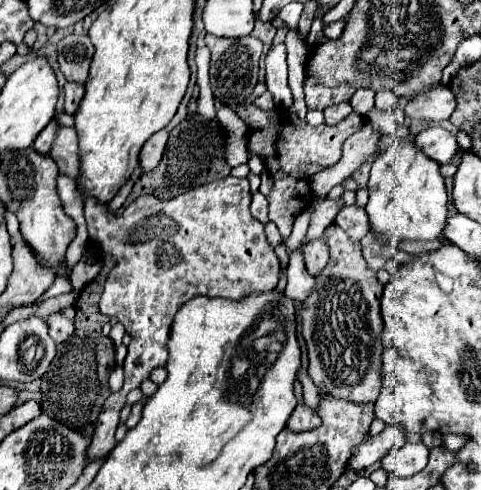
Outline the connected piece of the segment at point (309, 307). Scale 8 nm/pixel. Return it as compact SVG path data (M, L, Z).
M332 224L326 230L328 246L330 246L330 262L316 276L314 292L304 300L300 318L302 318L302 336L308 344L308 374L318 386L322 394L330 394L332 398L350 400L350 402L370 402L378 400L378 390L382 390L382 314L380 314L380 298L384 286L378 282L376 272L368 268L362 258L360 244L350 242L346 232Z

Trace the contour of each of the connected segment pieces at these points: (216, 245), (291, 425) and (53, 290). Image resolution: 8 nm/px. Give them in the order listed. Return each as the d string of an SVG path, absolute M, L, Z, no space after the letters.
M226 176L214 182L196 186L194 190L180 194L170 202L162 198L154 198L154 194L142 194L142 198L136 198L132 204L124 206L118 212L110 212L108 204L104 202L98 204L88 194L84 194L84 218L86 218L90 242L94 242L94 246L100 252L112 254L116 260L114 268L110 270L104 282L104 292L100 296L98 306L102 314L114 316L116 320L120 320L132 338L128 346L128 356L124 360L124 386L116 394L112 394L102 406L92 444L88 446L88 452L86 452L86 466L106 456L116 446L114 432L120 422L118 414L126 404L128 392L138 388L140 382L146 380L154 368L166 364L166 358L168 358L166 340L170 334L170 324L174 320L174 314L184 302L200 294L238 300L250 292L266 292L276 288L280 262L278 262L278 256L274 254L274 248L266 240L264 226L260 224L260 220L256 220L250 214L250 200L252 200L252 194L250 194L248 178L236 178L236 176Z
M296 382L294 384L294 394L298 398L298 406L296 410L292 412L290 420L288 420L288 430L292 432L306 432L306 430L316 430L320 426L320 418L316 414L312 414L312 410L304 404L304 398L302 398L302 384Z
M56 276L51 287L44 293L43 297L36 300L35 304L44 302L51 297L56 297L73 291L70 281L64 276Z

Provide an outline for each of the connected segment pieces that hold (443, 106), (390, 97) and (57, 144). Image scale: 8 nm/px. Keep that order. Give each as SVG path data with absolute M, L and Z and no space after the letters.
M440 84L434 86L428 92L422 92L414 96L406 104L406 116L408 118L420 118L420 120L448 120L450 114L456 108L454 94L450 92L448 86Z
M378 90L376 92L376 106L382 110L392 110L396 104L396 96L392 90Z
M60 128L58 138L52 144L50 156L58 162L60 174L66 174L68 178L72 178L74 182L78 180L78 134L74 128Z

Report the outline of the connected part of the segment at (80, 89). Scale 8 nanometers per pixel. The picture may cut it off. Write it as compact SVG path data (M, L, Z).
M68 82L66 86L64 86L64 96L66 96L66 104L64 104L64 108L66 108L66 114L76 114L76 110L78 110L78 106L80 106L80 102L82 102L82 98L84 98L84 86L80 86L80 84L72 84L72 82Z

